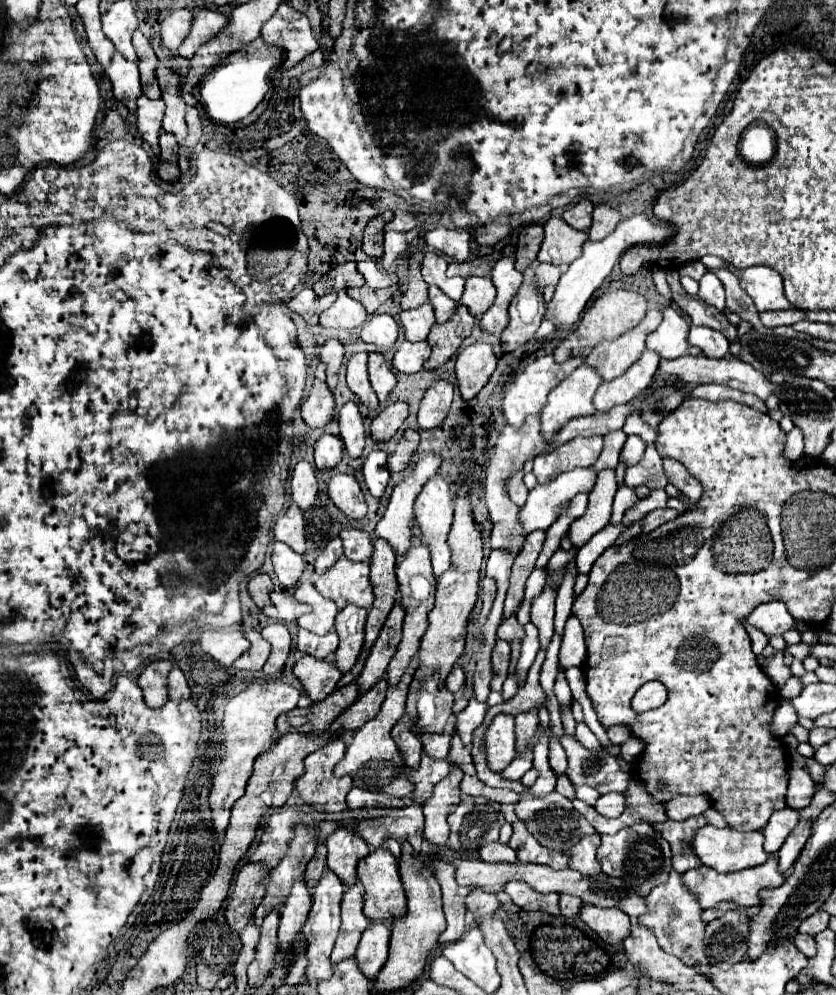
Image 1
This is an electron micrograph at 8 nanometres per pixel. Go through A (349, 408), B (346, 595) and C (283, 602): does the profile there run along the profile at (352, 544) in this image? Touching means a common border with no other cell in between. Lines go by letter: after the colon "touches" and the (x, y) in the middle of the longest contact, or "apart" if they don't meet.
A: apart
B: touches (355, 561)
C: apart

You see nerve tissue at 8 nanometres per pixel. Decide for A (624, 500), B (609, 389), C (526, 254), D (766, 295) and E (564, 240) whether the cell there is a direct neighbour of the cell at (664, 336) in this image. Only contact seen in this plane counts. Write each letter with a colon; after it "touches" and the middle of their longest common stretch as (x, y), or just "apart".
A: apart
B: touches (654, 352)
C: apart
D: apart
E: apart

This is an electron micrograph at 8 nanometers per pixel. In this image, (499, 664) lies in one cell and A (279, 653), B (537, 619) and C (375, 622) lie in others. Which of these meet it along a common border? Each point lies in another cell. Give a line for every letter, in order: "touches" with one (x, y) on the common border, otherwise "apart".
A: apart
B: apart
C: apart

